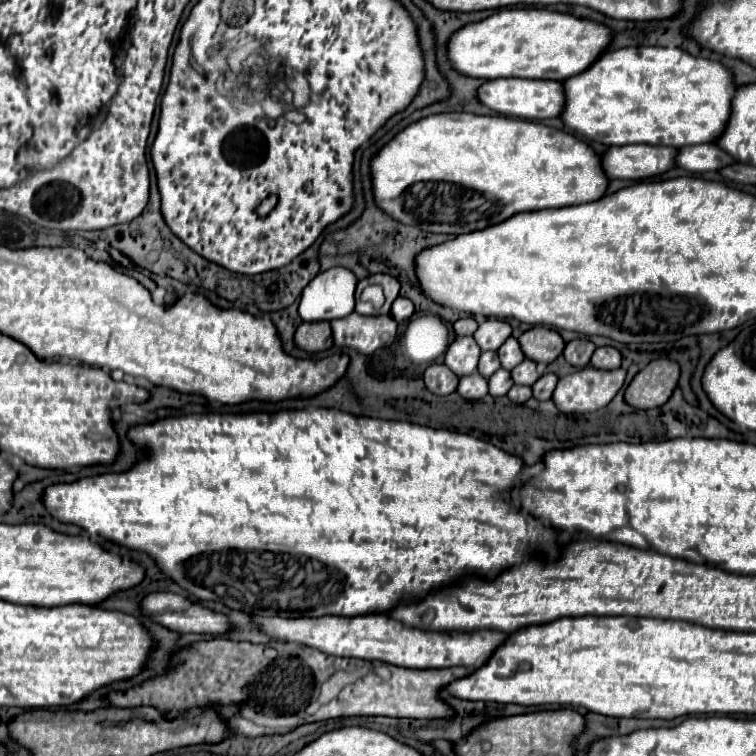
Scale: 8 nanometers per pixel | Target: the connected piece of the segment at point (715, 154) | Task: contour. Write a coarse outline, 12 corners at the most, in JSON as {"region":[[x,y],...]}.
{"region":[[713,144],[679,148],[675,164],[689,172],[719,170],[731,162]]}

